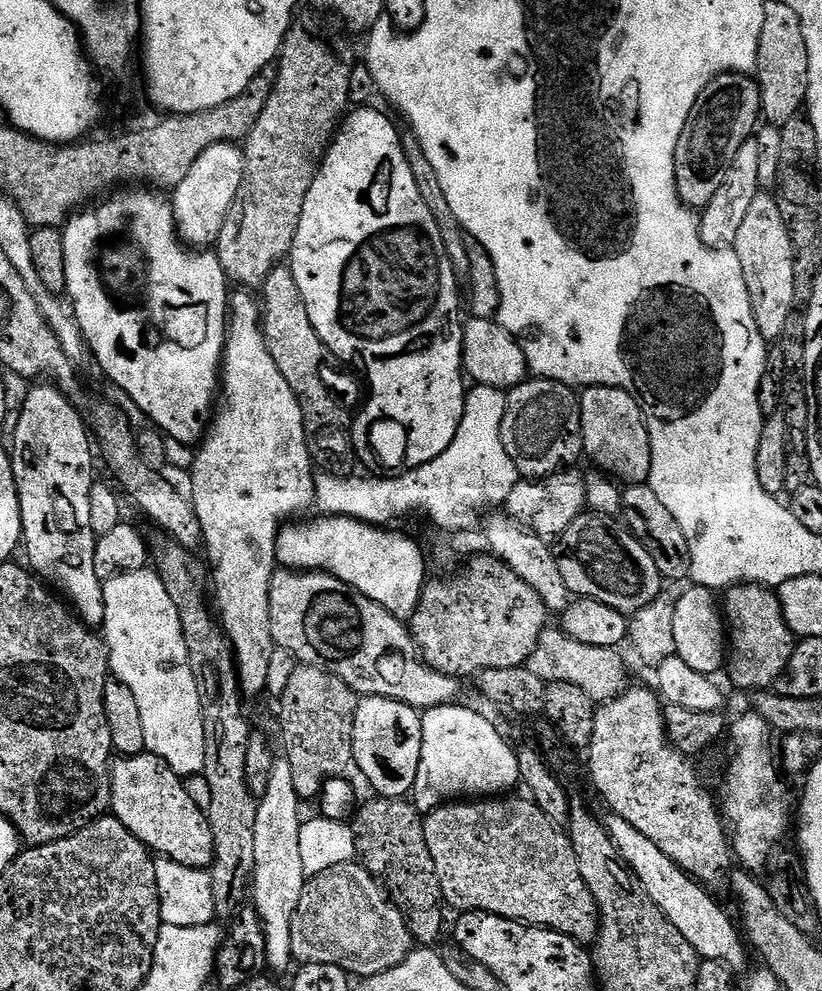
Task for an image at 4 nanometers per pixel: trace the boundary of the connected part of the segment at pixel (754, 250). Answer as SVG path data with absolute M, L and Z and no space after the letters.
M759 194L754 198L739 227L734 251L738 254L738 262L742 264L742 274L746 278L746 290L750 294L748 306L754 310L752 322L758 326L766 342L779 341L776 339L785 335L786 322L795 309L792 307L796 304L798 265L794 262L790 234L775 195Z

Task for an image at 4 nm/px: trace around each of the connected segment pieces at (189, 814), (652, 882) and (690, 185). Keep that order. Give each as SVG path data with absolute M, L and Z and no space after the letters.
M145 750L139 756L120 756L113 759L110 765L110 812L148 847L149 852L157 857L164 857L181 863L182 866L207 869L212 862L212 832L208 829L208 818L205 809L194 806L190 794L186 794L184 780L162 758L153 756Z
M608 814L608 817L603 817L602 823L624 863L631 868L638 882L642 882L642 890L650 894L650 902L654 902L654 906L666 914L670 926L674 926L674 930L678 930L678 934L682 934L682 938L694 946L701 960L722 962L734 974L740 974L748 964L749 949L737 923L724 913L723 906L708 893L711 891L699 880L693 880L670 857L662 854L662 850L658 850L658 846L654 846L646 834L634 830L626 818Z
M723 72L715 76L698 94L698 102L694 102L694 110L690 110L690 118L686 118L686 126L678 138L675 195L697 210L707 207L722 185L731 160L745 140L757 131L761 120L760 85L751 75Z

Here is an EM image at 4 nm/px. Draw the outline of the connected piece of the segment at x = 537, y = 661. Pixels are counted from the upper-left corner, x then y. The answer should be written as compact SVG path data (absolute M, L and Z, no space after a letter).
M549 626L538 638L526 666L530 674L538 674L545 684L570 682L570 686L578 686L591 700L607 702L624 693L630 684L624 660L618 653L616 648L583 644L568 636L560 626Z

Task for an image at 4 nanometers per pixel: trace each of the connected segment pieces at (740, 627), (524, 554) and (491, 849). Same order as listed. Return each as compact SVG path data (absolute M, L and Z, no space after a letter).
M734 584L722 596L722 615L726 621L726 644L730 651L726 656L726 673L736 688L768 690L788 668L798 640L783 616L777 593L762 584Z
M507 514L487 517L488 525L484 528L484 536L488 539L487 551L496 559L501 560L526 586L530 586L542 598L549 613L560 614L570 603L570 593L566 582L562 582L562 574L558 574L558 566L553 549L535 532L524 527L523 524L512 519Z
M480 798L475 802L453 802L436 808L433 812L423 817L424 837L426 846L430 850L430 858L434 862L436 877L440 883L440 894L445 905L452 908L460 908L465 912L489 912L495 916L501 916L507 920L517 920L520 924L530 924L533 928L548 928L551 932L557 932L568 936L581 946L588 946L596 939L596 933L600 930L600 912L596 909L594 896L582 882L582 874L578 870L578 858L572 849L572 843L568 841L567 831L561 830L553 824L548 815L531 800L519 800L517 798Z

